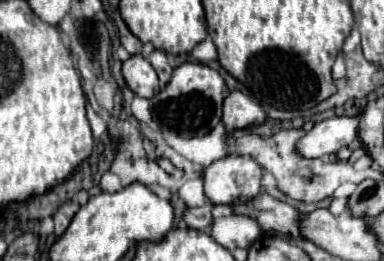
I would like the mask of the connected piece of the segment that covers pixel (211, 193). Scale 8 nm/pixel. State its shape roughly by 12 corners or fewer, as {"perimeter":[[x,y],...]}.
{"perimeter":[[229,155],[203,171],[215,205],[243,203],[261,191],[261,167]]}

